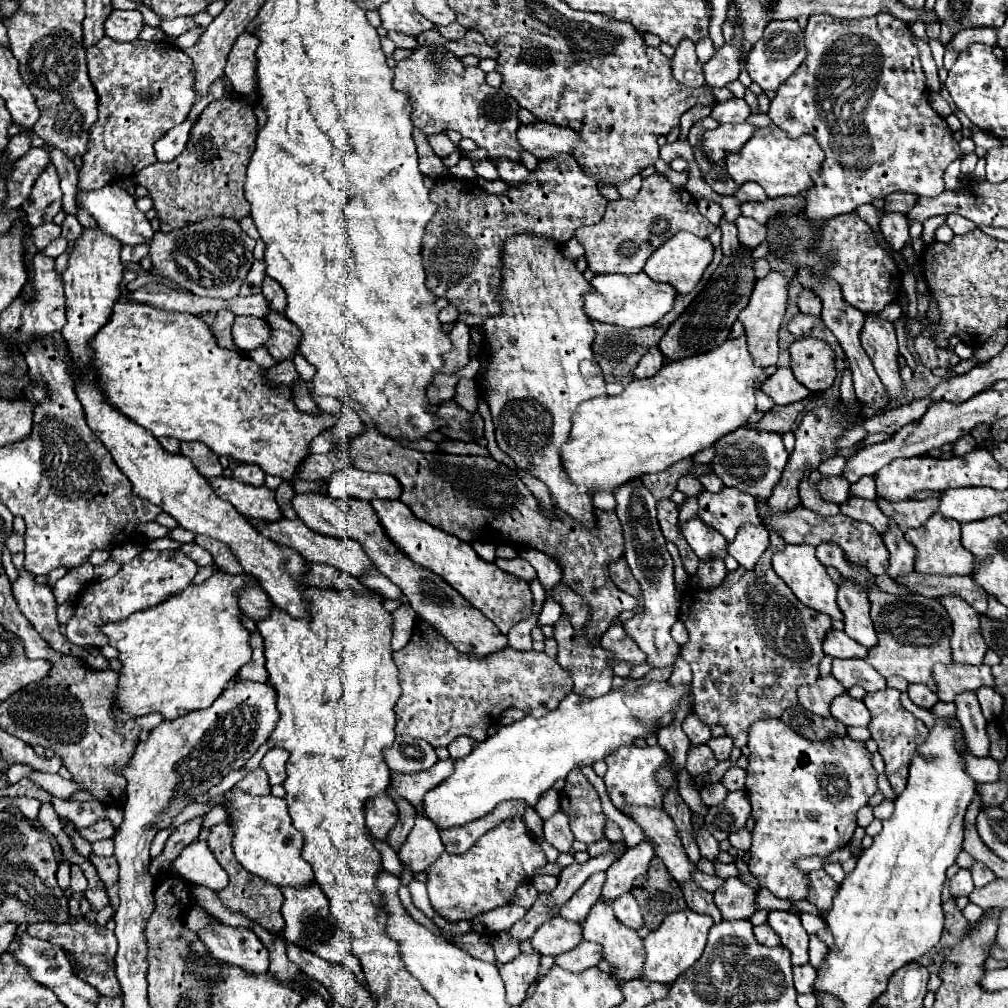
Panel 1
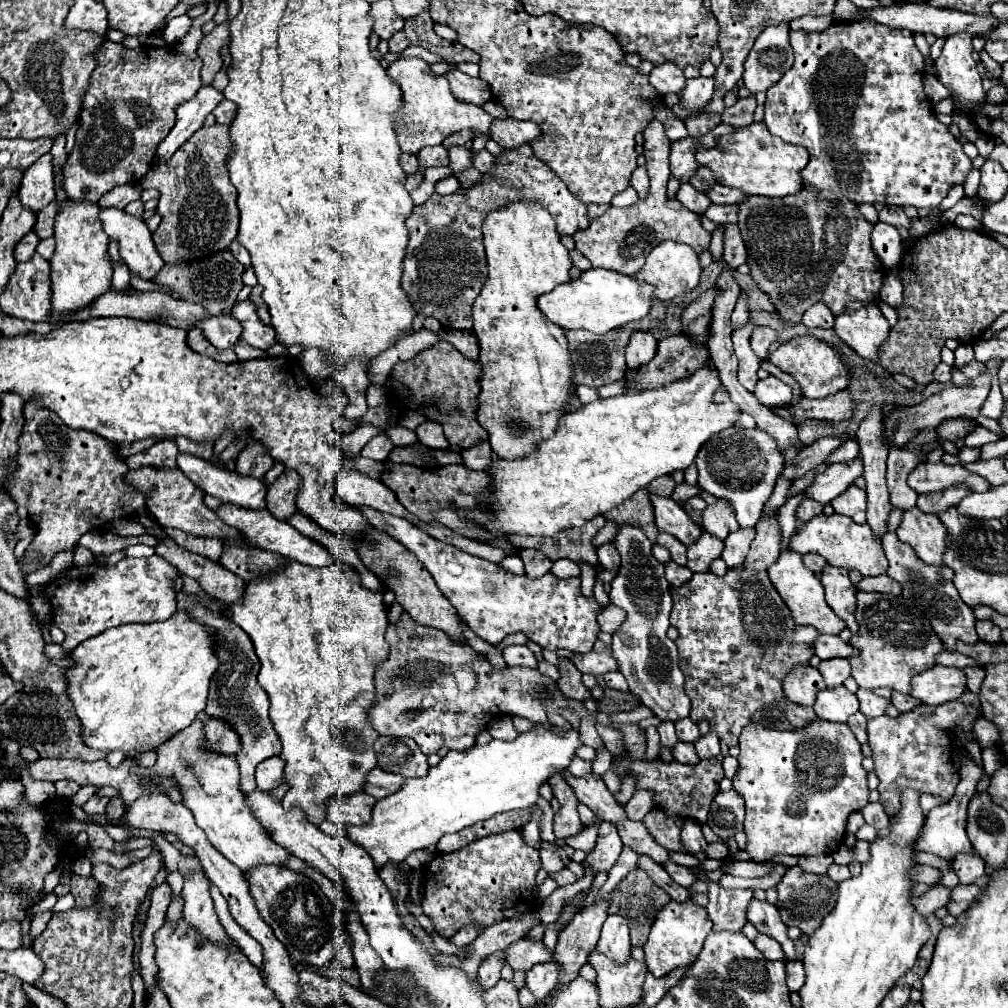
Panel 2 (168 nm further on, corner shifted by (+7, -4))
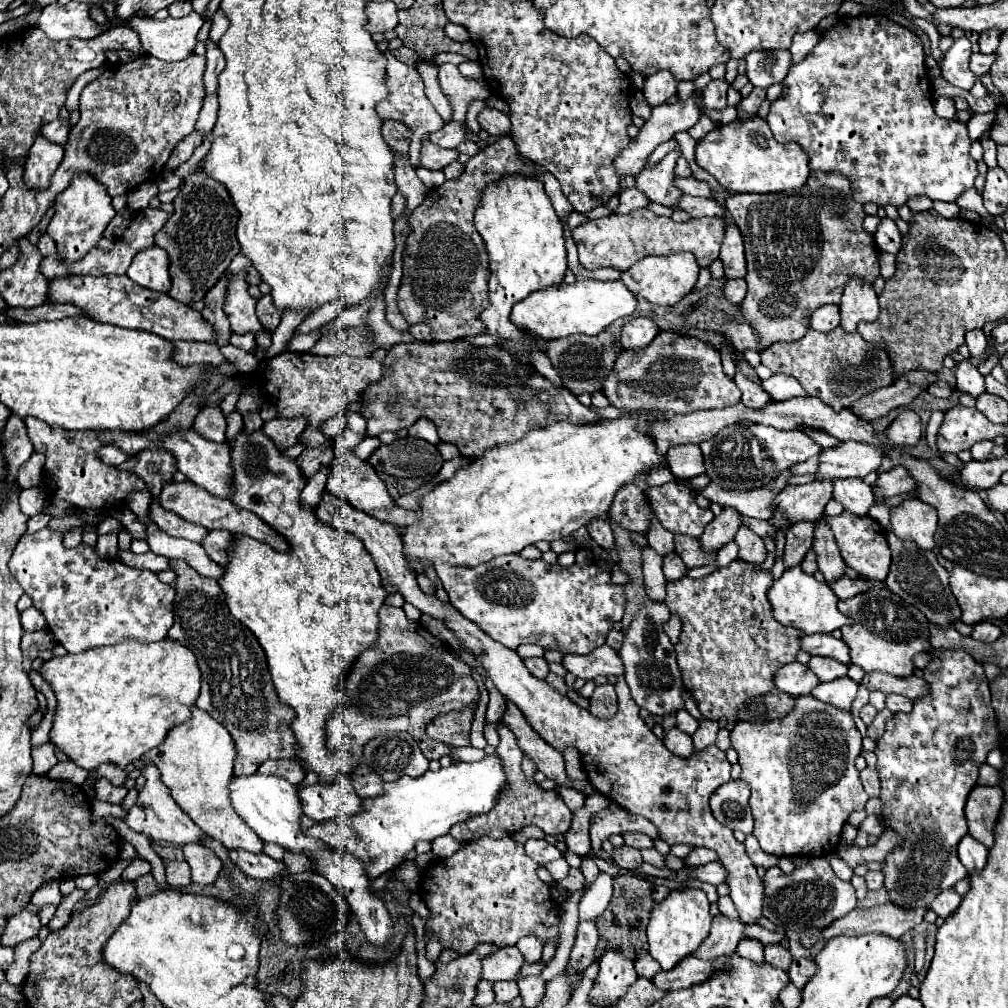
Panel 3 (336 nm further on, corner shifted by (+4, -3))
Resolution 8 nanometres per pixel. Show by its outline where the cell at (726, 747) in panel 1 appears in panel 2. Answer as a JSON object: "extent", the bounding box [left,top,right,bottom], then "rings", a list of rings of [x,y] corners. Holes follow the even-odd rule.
{"extent":[694,732,720,758],"rings":[[[708,732],[704,736],[700,736],[700,740],[694,744],[696,746],[696,754],[700,758],[714,758],[720,754],[720,742],[718,742],[718,736],[716,732]]]}

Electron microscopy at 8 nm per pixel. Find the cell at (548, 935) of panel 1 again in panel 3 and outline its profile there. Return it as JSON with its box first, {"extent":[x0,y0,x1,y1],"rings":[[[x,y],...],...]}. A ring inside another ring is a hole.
{"extent":[483,945,525,981],"rings":[[[515,945],[499,947],[495,955],[483,959],[483,979],[499,981],[499,979],[513,979],[519,975],[525,963],[523,953]]]}

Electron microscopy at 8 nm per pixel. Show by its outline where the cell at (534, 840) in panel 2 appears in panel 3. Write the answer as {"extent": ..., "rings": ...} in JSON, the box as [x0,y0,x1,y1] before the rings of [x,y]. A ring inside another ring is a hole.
{"extent":[525,839,561,865],"rings":[[[527,839],[525,841],[525,851],[539,865],[545,865],[547,861],[553,861],[553,859],[561,857],[561,851],[555,845],[543,841],[543,839]]]}

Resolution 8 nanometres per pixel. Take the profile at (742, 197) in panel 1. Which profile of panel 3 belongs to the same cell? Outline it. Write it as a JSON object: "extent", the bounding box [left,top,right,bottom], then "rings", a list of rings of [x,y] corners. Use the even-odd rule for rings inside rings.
{"extent":[675,177,715,199],"rings":[[[677,177],[677,181],[675,183],[679,183],[679,189],[685,193],[685,195],[695,195],[695,197],[709,197],[709,199],[713,199],[715,197],[715,193],[711,191],[711,187],[709,187],[709,183],[705,183],[705,181],[697,181],[697,179],[683,179],[683,177]]]}

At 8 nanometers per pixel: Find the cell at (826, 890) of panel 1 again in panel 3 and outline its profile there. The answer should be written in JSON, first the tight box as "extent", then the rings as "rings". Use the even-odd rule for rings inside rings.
{"extent":[763,857,857,933],"rings":[[[811,857],[807,865],[795,869],[793,873],[777,873],[777,867],[765,873],[765,895],[763,913],[775,925],[783,925],[797,933],[821,933],[833,921],[845,917],[857,907],[857,895],[851,883],[841,881],[825,857]]]}

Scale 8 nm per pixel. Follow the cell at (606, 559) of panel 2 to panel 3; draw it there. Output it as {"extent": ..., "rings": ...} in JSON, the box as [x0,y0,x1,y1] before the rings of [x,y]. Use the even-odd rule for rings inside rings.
{"extent":[587,517,615,551],"rings":[[[607,517],[595,519],[595,523],[589,523],[587,527],[589,527],[591,539],[593,539],[599,547],[603,547],[605,551],[609,551],[609,549],[615,547],[615,537],[613,537],[613,531],[611,531],[611,527],[609,527],[609,523],[607,523]]]}

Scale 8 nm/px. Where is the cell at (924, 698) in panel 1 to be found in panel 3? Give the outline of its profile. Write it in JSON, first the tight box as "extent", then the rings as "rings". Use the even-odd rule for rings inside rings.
{"extent":[885,693,913,713],"rings":[[[895,693],[895,695],[887,695],[885,705],[887,705],[891,711],[895,711],[895,713],[899,713],[899,711],[909,713],[909,711],[913,709],[913,701],[907,699],[907,697],[903,697],[903,695],[897,695],[897,693]]]}

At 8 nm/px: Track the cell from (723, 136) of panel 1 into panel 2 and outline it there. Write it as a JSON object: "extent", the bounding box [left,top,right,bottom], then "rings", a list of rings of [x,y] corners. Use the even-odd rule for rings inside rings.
{"extent":[670,136,714,182],"rings":[[[700,136],[700,138],[684,138],[672,142],[672,152],[670,152],[670,164],[672,164],[672,176],[678,178],[680,182],[686,182],[700,166],[694,158],[696,148],[714,148],[714,136]]]}

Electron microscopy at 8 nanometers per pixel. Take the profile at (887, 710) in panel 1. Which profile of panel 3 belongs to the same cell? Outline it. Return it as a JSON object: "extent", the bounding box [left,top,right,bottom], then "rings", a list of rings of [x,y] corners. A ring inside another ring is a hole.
{"extent":[875,649,999,907],"rings":[[[931,649],[933,653],[933,661],[925,667],[925,679],[931,683],[931,695],[923,697],[923,699],[915,699],[915,705],[913,705],[913,711],[911,713],[895,713],[895,717],[887,723],[887,731],[885,735],[877,741],[877,747],[875,747],[875,755],[877,755],[877,771],[879,771],[879,779],[881,779],[881,803],[883,803],[883,821],[887,827],[893,827],[897,833],[901,835],[907,835],[905,843],[901,847],[895,847],[895,851],[891,855],[887,855],[885,859],[885,887],[889,891],[889,897],[893,903],[899,903],[901,907],[927,907],[941,891],[953,887],[959,879],[965,879],[967,875],[967,869],[963,867],[963,863],[959,861],[957,857],[957,845],[959,841],[967,835],[967,821],[965,821],[965,801],[967,801],[967,795],[971,793],[971,789],[975,787],[975,781],[977,781],[977,771],[979,771],[979,765],[985,763],[987,759],[987,753],[991,749],[997,749],[997,739],[999,739],[999,729],[997,729],[997,723],[995,723],[995,713],[993,713],[993,707],[991,707],[991,695],[989,695],[989,681],[983,673],[983,667],[979,663],[975,663],[975,659],[971,659],[971,655],[963,653],[963,651],[935,651]]]}

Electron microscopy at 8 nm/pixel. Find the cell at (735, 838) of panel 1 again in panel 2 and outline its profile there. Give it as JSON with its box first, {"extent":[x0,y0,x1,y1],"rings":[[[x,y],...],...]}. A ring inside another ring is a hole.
{"extent":[706,842,728,860],"rings":[[[710,842],[706,848],[706,858],[716,858],[716,860],[724,860],[728,858],[728,848],[724,842]]]}

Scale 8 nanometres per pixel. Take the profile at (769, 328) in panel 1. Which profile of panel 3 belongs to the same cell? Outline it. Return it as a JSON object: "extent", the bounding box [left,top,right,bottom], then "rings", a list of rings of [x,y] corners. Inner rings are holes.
{"extent":[733,369,771,407],"rings":[[[737,369],[737,375],[733,381],[739,387],[739,391],[743,393],[741,401],[747,403],[747,407],[763,407],[763,403],[769,403],[771,397],[767,395],[767,391],[759,383],[755,383],[747,375],[743,375],[739,369]]]}

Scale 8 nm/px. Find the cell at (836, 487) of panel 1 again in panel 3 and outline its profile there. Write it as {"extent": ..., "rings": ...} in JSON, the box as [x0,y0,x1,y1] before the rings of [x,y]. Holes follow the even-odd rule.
{"extent":[785,521,815,567],"rings":[[[799,521],[791,525],[787,531],[787,543],[785,543],[785,567],[799,565],[805,557],[805,553],[813,547],[815,539],[815,523],[813,521]]]}

